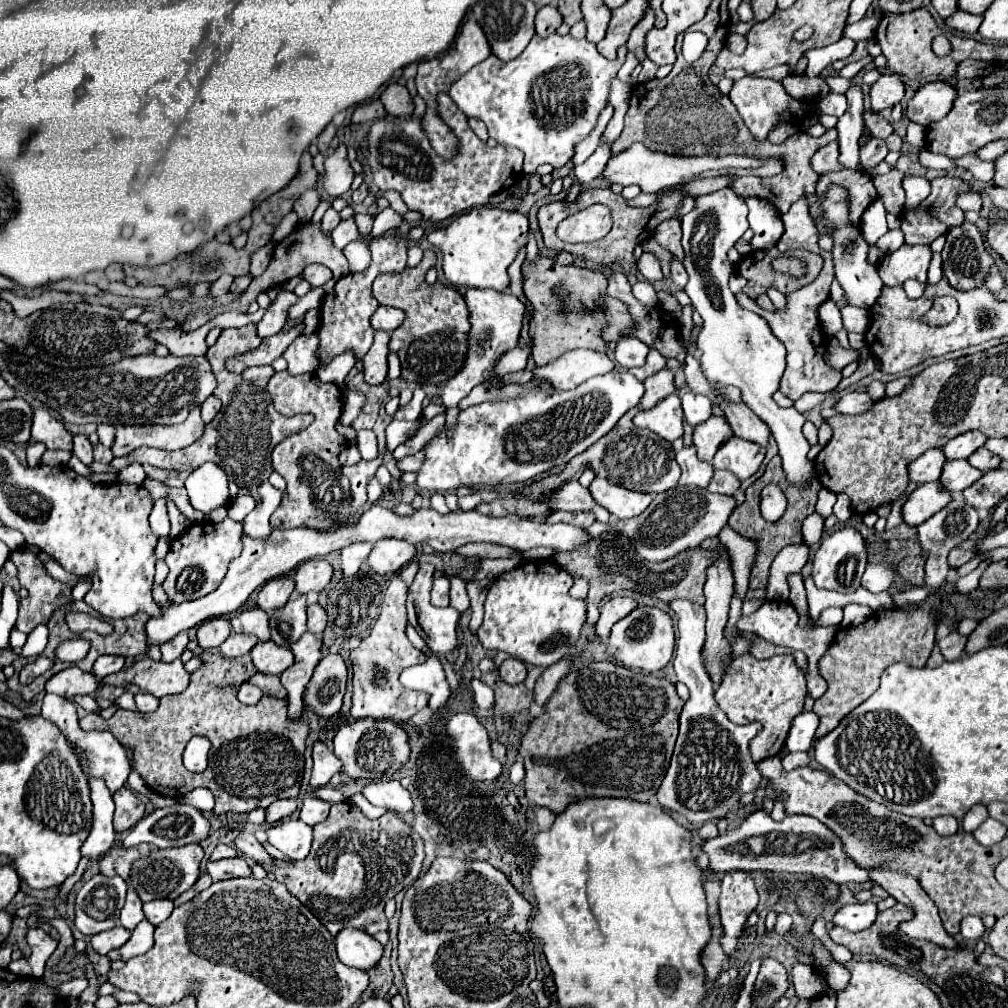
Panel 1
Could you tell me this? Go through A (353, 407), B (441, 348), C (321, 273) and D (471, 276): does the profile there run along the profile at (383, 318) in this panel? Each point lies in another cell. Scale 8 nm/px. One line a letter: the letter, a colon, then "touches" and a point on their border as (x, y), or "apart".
A: apart
B: touches (401, 312)
C: apart
D: apart

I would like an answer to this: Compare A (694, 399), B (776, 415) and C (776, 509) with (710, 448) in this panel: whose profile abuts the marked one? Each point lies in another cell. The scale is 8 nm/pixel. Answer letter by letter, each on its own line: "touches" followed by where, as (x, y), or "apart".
A: touches (703, 421)
B: apart
C: apart

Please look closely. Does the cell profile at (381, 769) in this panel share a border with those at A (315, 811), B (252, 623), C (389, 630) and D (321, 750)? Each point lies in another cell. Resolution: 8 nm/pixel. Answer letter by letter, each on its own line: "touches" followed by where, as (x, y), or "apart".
A: apart
B: apart
C: touches (377, 719)
D: touches (338, 759)

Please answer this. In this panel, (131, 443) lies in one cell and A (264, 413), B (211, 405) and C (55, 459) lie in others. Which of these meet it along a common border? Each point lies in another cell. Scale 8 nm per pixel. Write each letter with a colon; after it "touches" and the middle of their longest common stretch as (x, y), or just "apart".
A: touches (163, 448)
B: touches (201, 415)
C: apart

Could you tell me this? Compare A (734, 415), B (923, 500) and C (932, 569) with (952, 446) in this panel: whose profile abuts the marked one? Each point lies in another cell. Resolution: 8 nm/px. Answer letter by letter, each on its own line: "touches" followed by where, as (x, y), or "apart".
A: apart
B: apart
C: apart

